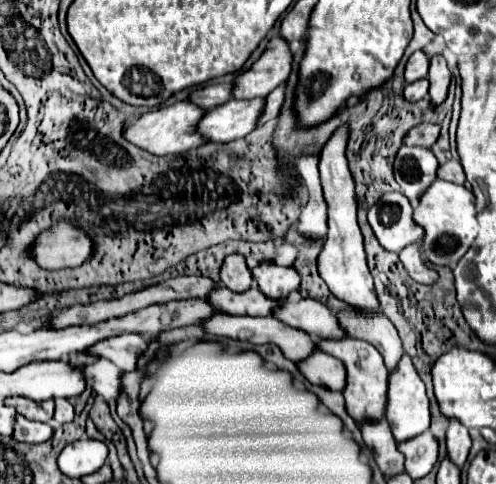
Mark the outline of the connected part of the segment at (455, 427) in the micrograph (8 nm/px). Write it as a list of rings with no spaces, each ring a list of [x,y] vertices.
[[[449,420],[449,430],[447,430],[447,450],[449,450],[449,460],[457,466],[463,468],[469,448],[471,448],[471,438],[467,428],[459,424],[459,420]]]

